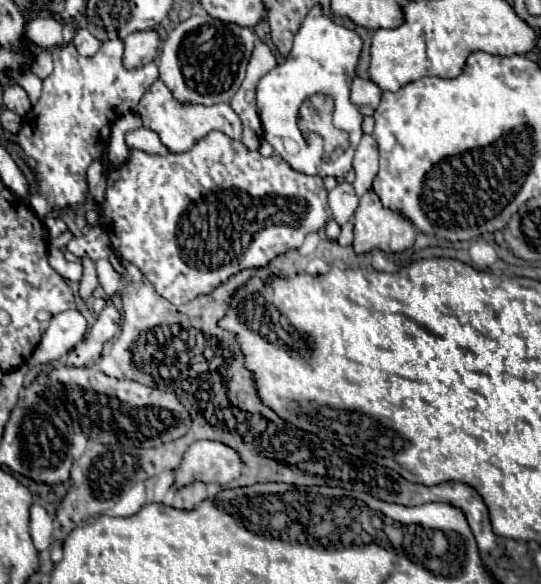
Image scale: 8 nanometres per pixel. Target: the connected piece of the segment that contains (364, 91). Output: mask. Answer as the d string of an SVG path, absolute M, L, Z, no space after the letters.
M357 76L351 86L351 100L359 106L363 116L369 116L375 112L377 104L381 102L381 88L373 84L373 80Z

